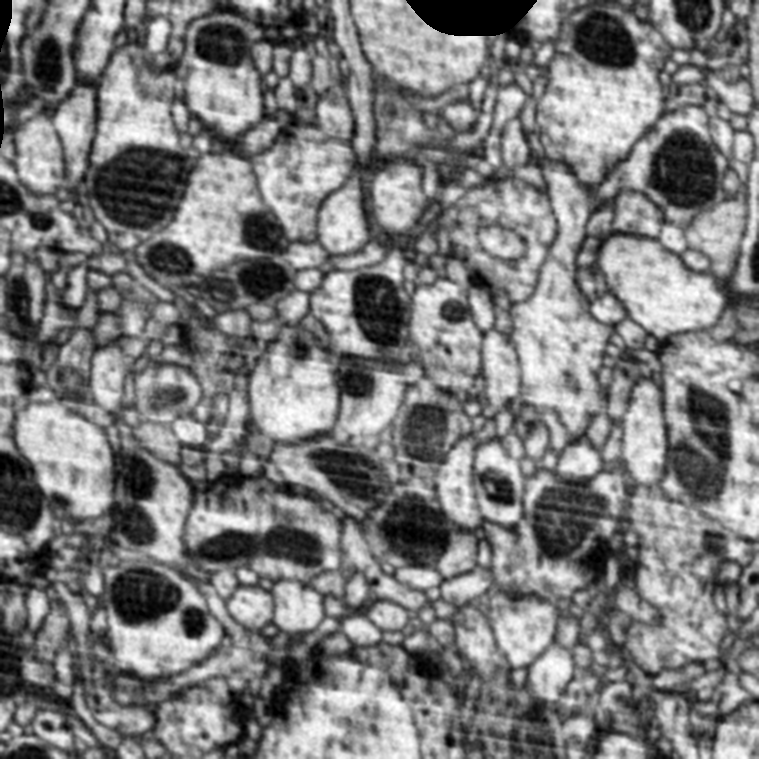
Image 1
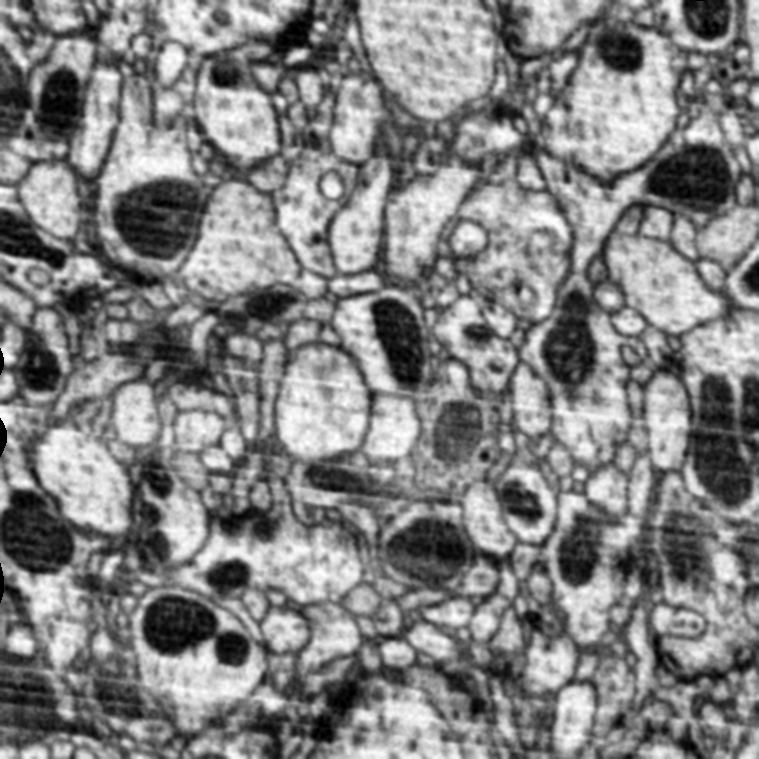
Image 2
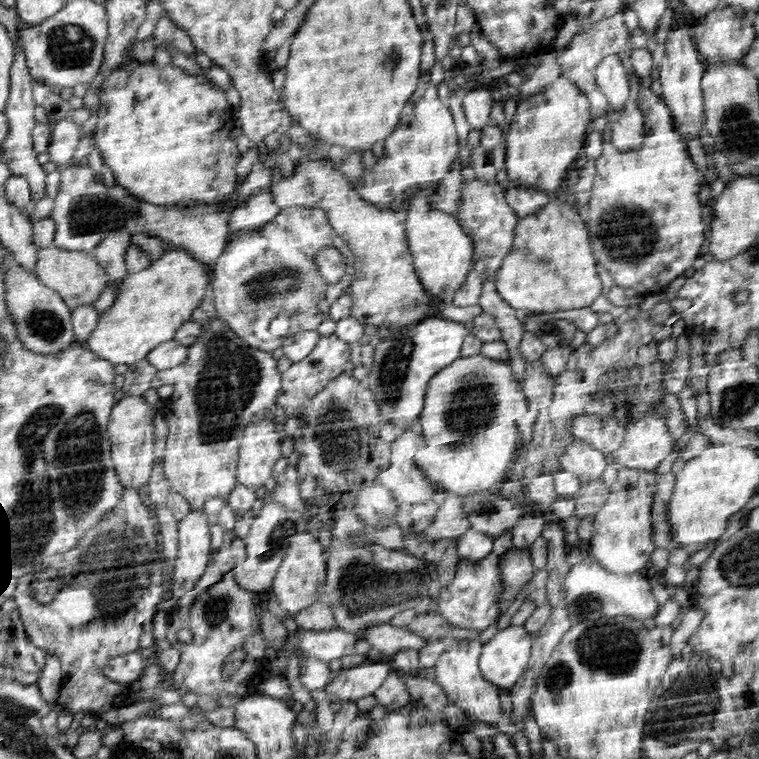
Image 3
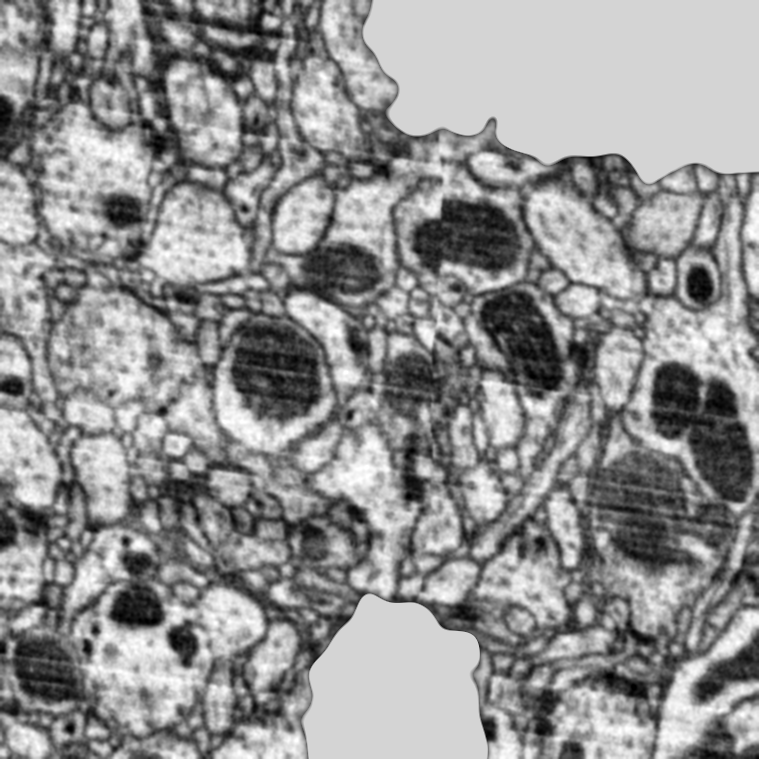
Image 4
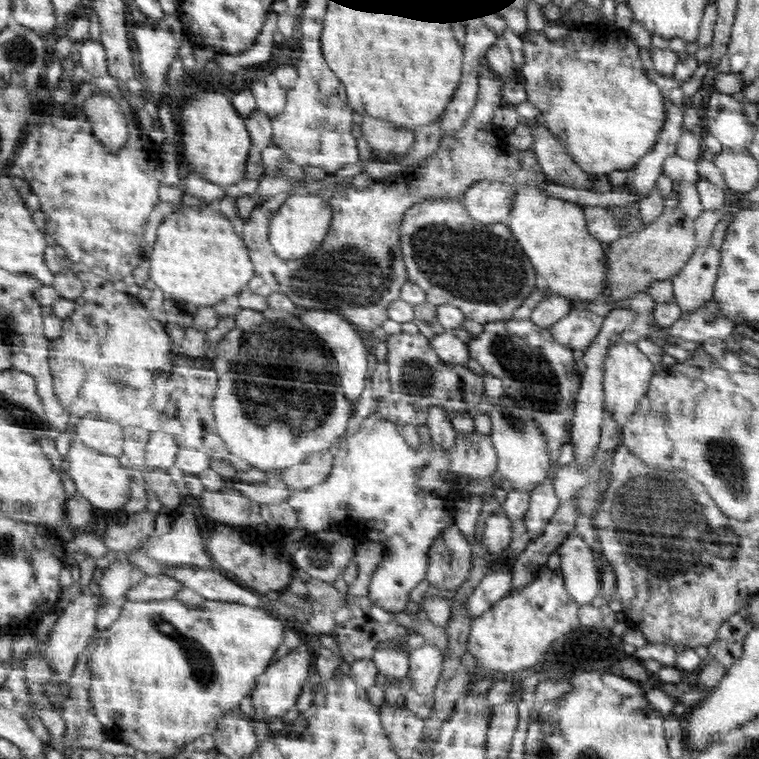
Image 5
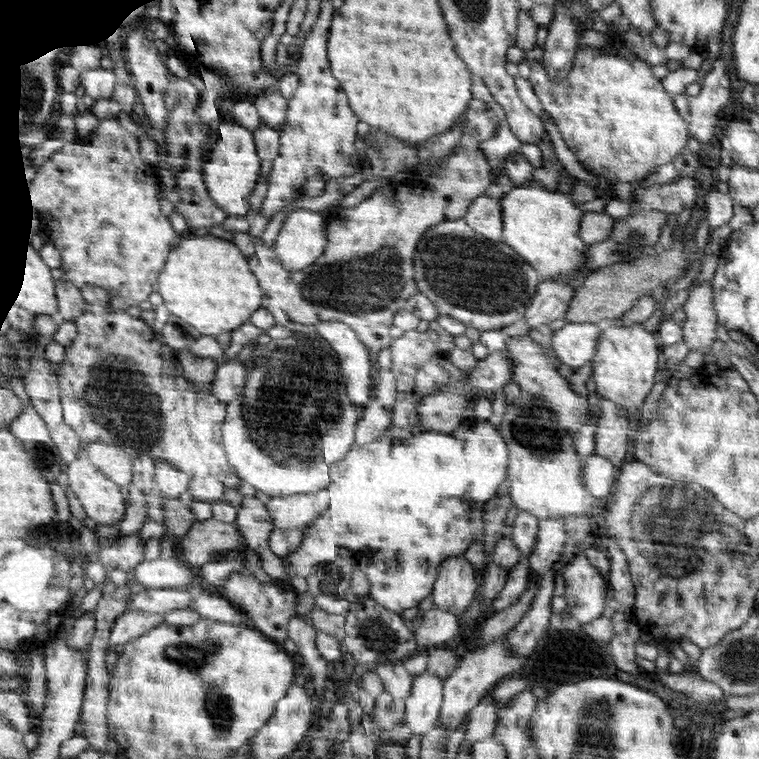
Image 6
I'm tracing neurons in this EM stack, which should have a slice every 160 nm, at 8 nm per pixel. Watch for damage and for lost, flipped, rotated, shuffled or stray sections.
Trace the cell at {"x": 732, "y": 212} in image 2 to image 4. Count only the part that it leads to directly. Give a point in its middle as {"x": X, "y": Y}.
{"x": 666, "y": 225}

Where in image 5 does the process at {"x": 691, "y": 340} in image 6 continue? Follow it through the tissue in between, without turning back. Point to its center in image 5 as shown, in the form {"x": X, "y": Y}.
{"x": 695, "y": 284}

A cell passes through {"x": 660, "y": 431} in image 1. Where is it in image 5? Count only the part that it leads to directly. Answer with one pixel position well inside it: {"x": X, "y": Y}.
{"x": 627, "y": 370}

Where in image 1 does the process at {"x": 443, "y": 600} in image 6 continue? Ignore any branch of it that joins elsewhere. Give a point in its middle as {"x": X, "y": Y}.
{"x": 456, "y": 477}

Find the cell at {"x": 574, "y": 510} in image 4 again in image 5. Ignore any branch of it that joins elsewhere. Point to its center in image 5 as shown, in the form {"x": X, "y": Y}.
{"x": 577, "y": 561}

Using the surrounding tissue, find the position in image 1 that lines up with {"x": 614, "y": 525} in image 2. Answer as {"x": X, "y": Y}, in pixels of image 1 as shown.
{"x": 583, "y": 515}

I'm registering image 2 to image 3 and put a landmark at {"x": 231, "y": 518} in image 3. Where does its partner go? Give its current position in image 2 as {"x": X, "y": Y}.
{"x": 569, "y": 489}

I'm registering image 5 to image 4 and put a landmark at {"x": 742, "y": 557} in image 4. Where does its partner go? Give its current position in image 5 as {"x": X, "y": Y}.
{"x": 753, "y": 576}

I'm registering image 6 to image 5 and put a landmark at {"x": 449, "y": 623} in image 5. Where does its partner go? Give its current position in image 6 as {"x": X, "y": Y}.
{"x": 455, "y": 631}

